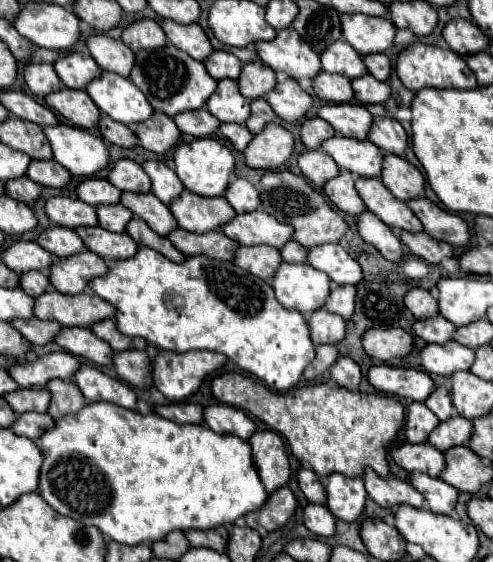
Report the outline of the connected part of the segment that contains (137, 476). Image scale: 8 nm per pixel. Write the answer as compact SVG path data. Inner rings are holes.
M93 402L93 404L87 404L77 414L63 416L61 420L55 422L53 430L47 430L45 436L41 436L37 440L37 446L45 454L45 460L43 460L43 466L41 466L41 482L39 482L39 494L43 496L43 500L49 506L53 506L59 514L75 518L75 520L79 520L83 524L89 524L89 526L97 526L107 538L111 538L111 540L115 540L119 544L127 544L127 546L153 544L157 540L163 540L173 530L181 530L181 532L187 532L187 530L211 530L211 528L217 528L217 526L225 526L225 524L229 524L229 528L231 528L237 522L237 518L241 518L241 516L245 516L249 512L261 510L261 506L265 506L265 500L269 498L269 492L261 484L261 478L259 478L257 468L253 464L253 452L249 448L249 442L243 442L241 438L231 436L231 434L219 436L219 434L215 434L213 430L209 430L205 426L191 426L191 424L179 426L179 424L175 424L171 420L165 420L163 416L157 416L157 414L143 416L139 412L125 410L125 408L109 404L109 402Z

